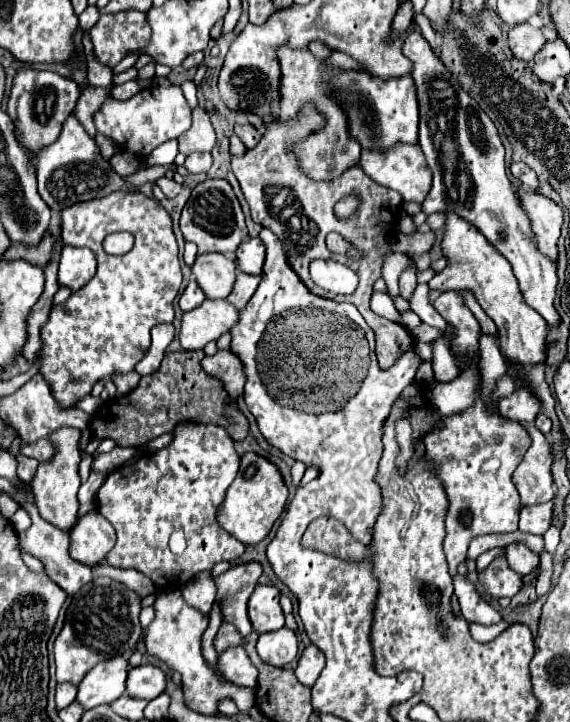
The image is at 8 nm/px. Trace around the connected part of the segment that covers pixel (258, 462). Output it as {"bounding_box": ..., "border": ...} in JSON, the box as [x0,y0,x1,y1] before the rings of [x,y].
{"bounding_box":[217,452,289,546],"border":[[[249,452],[241,458],[237,478],[229,486],[225,502],[217,510],[219,524],[231,536],[235,536],[239,542],[243,542],[245,546],[255,546],[271,532],[273,524],[277,522],[277,518],[285,510],[287,496],[289,496],[289,492],[287,492],[287,486],[281,478],[281,472],[277,470],[277,466],[273,466],[263,456]]]}

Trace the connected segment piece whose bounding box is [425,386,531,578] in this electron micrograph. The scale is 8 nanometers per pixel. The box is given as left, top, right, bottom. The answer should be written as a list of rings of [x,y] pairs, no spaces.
[[[477,386],[477,402],[463,414],[443,418],[443,428],[437,428],[425,438],[427,456],[435,462],[437,478],[445,486],[449,500],[443,550],[448,570],[453,578],[459,564],[467,559],[467,549],[471,538],[483,536],[489,532],[515,532],[519,522],[519,494],[511,482],[513,470],[519,466],[523,454],[527,452],[531,438],[525,430],[507,422],[497,414],[485,410],[485,402],[479,396],[481,386]]]

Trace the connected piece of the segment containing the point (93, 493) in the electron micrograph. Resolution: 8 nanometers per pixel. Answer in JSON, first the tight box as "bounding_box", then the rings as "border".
{"bounding_box":[79,472,105,514],"border":[[[91,472],[89,474],[89,480],[79,488],[79,514],[85,514],[89,512],[91,508],[95,508],[95,498],[97,498],[97,490],[101,488],[105,476],[103,474],[97,474],[97,472]]]}

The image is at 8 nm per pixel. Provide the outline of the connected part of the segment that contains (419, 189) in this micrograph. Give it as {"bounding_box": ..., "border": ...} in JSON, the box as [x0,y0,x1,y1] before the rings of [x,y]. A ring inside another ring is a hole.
{"bounding_box":[361,142,431,202],"border":[[[399,142],[399,146],[391,146],[391,150],[361,150],[361,168],[367,176],[371,176],[377,184],[383,184],[387,188],[393,188],[403,194],[405,202],[423,202],[431,188],[431,170],[427,166],[427,160],[423,158],[423,150],[419,144],[405,146]]]}

